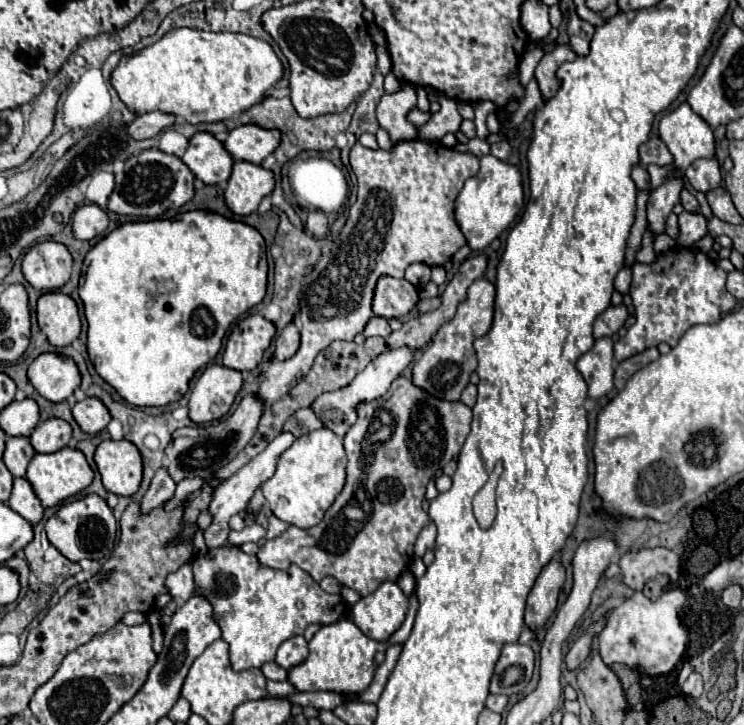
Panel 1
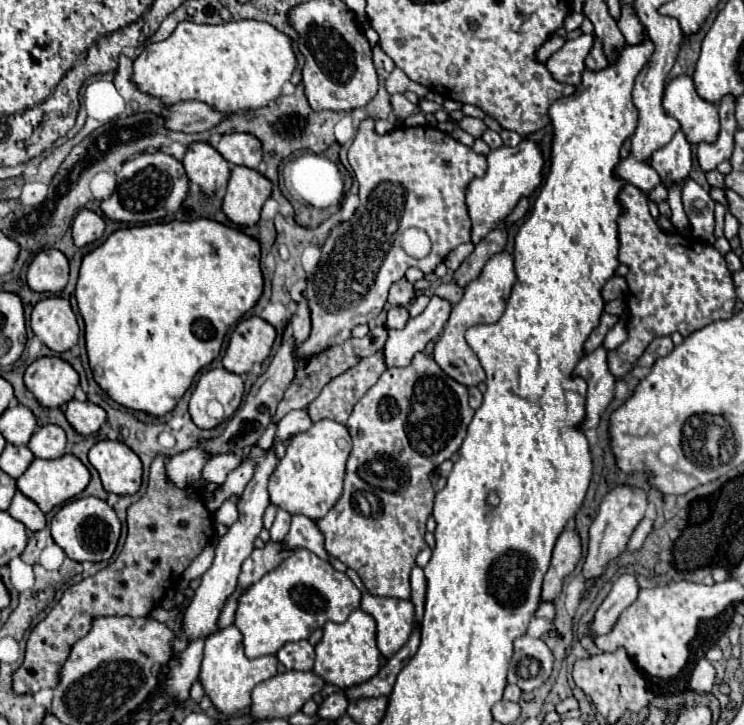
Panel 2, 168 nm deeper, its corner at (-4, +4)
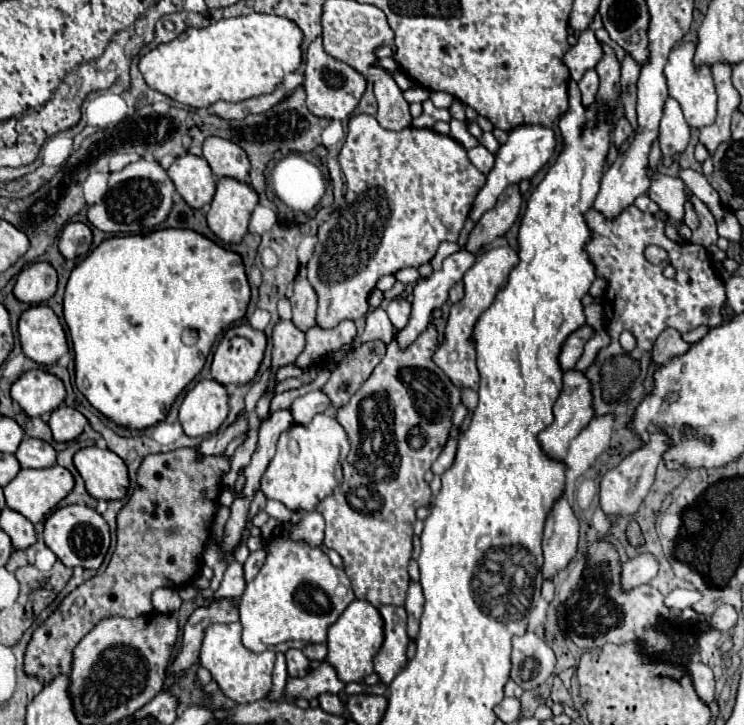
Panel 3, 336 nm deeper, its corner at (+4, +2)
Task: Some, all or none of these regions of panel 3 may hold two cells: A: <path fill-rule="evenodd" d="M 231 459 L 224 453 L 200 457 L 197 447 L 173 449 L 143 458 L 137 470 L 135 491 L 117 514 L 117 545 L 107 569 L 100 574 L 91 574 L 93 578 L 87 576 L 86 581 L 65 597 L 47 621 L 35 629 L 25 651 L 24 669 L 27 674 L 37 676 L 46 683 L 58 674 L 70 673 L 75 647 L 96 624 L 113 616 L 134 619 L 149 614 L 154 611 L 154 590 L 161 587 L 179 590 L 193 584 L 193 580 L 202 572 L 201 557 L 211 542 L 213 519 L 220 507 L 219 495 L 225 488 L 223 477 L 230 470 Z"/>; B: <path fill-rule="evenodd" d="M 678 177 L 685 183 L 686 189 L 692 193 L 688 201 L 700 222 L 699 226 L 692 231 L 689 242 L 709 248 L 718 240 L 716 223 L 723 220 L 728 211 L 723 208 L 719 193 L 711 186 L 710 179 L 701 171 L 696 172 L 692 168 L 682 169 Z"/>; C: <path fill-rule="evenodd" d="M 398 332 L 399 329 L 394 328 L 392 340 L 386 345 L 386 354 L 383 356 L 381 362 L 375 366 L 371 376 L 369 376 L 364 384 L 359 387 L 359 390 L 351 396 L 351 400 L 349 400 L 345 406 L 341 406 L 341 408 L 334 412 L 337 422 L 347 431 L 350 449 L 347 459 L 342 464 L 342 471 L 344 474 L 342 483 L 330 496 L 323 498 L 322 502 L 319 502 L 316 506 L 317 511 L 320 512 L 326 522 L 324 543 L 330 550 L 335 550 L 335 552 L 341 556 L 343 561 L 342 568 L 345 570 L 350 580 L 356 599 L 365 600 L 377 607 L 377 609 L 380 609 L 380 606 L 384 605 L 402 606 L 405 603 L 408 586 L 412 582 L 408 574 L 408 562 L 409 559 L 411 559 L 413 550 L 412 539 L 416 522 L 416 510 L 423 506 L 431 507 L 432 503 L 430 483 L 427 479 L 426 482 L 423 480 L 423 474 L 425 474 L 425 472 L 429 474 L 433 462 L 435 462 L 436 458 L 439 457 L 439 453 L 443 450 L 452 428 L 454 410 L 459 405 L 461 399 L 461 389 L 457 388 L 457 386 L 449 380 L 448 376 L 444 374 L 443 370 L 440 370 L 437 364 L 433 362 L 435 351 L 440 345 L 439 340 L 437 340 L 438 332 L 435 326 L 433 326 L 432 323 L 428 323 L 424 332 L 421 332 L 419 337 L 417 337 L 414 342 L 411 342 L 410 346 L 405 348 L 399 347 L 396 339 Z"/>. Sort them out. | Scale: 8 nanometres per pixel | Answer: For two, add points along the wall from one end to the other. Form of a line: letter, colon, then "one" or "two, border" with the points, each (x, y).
A: one
B: two, border (692, 195), (696, 195), (707, 206), (716, 222)
C: one

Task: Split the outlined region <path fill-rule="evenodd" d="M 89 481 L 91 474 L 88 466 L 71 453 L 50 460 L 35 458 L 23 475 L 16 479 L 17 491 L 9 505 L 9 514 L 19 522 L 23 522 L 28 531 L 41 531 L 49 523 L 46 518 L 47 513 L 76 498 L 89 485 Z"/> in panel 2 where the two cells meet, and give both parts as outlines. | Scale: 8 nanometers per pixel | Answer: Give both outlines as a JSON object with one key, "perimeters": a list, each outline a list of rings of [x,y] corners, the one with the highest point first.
{"perimeters":[[[[65,453],[60,458],[50,460],[35,458],[23,475],[16,479],[17,489],[36,502],[41,511],[46,514],[53,508],[76,498],[89,485],[89,481],[91,481],[91,474],[88,466],[71,453]]],[[[18,489],[15,491],[8,511],[13,518],[16,518],[19,522],[23,522],[30,532],[41,531],[49,523],[46,518],[47,514],[41,511],[37,503],[33,502],[31,498],[27,498]]]]}

